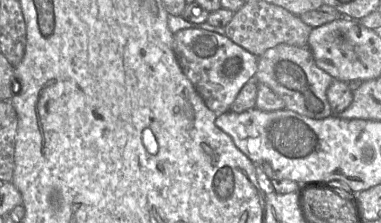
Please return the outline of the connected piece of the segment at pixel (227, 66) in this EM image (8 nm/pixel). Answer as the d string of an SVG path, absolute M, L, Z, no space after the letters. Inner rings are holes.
M200 28L182 29L173 35L177 61L206 106L217 115L230 111L242 87L253 80L258 57L234 43L227 36Z

